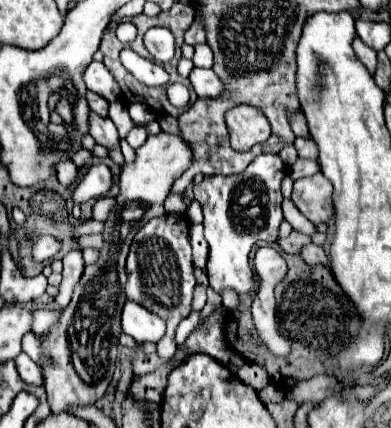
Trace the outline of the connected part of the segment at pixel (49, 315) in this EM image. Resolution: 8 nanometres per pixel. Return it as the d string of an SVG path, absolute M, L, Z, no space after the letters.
M38 308L32 312L32 332L40 336L46 328L50 328L56 318L60 318L60 310L48 310L48 308Z

